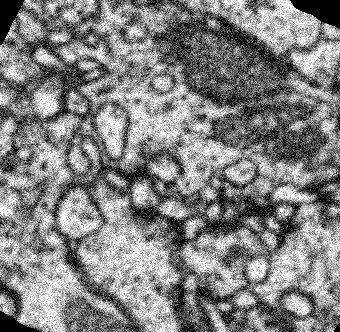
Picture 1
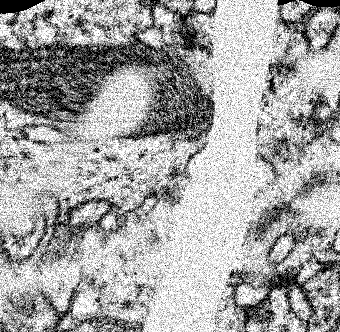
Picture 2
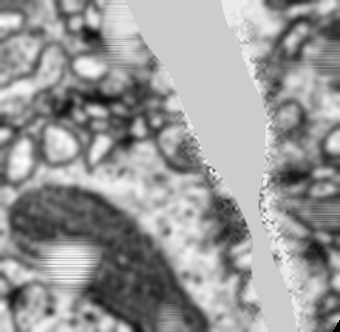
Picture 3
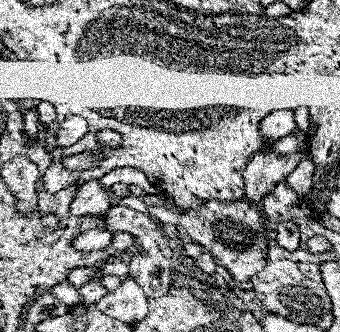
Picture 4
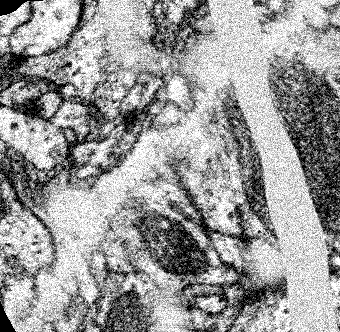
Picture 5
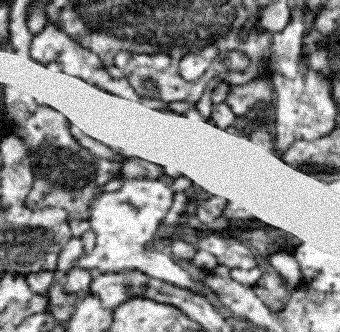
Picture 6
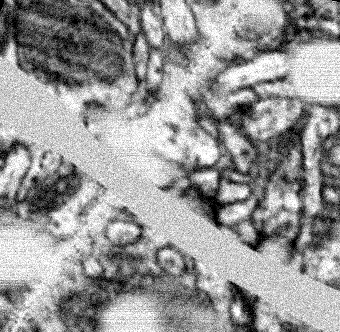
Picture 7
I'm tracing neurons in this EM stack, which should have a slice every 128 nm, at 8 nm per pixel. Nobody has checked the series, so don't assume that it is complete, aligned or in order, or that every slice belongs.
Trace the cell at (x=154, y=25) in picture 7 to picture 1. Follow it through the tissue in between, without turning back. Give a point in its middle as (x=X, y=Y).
(x=79, y=215)

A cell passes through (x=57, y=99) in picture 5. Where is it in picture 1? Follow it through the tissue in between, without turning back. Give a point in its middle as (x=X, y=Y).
(x=242, y=300)

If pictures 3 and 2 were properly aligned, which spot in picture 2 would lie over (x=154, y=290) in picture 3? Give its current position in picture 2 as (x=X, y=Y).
(x=18, y=86)

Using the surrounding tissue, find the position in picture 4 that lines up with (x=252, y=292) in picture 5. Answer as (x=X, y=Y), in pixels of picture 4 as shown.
(x=301, y=174)

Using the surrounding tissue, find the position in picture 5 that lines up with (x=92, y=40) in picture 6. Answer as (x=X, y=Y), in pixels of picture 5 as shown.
(x=268, y=234)

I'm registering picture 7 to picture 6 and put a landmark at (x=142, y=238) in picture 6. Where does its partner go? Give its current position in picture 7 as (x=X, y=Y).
(x=191, y=106)

